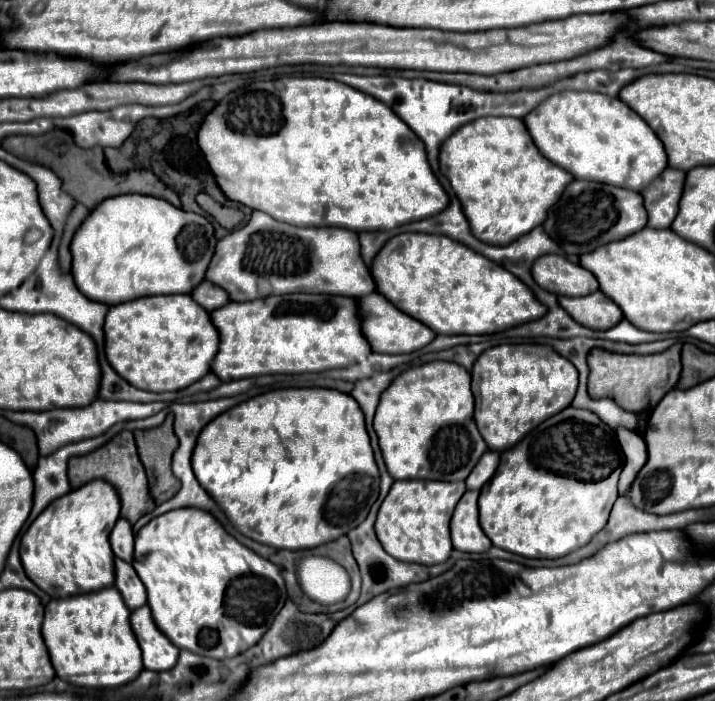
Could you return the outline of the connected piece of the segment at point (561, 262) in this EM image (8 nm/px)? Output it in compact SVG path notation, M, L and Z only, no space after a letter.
M557 254L539 256L531 266L531 276L543 290L557 296L587 296L599 290L599 284L591 272Z

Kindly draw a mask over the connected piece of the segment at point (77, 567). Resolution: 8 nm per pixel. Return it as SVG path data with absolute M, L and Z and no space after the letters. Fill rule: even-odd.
M91 480L81 488L71 490L65 496L53 500L21 536L19 554L27 576L51 598L55 598L55 594L73 596L73 594L87 594L105 586L113 586L113 552L109 544L109 534L111 528L115 526L115 520L119 518L119 510L121 504L115 488L109 482L101 482L101 480L97 482Z

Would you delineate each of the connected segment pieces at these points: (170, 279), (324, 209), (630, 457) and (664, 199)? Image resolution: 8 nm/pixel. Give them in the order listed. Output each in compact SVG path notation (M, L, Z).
M113 196L99 202L75 230L71 240L71 276L75 280L75 286L87 298L103 302L107 306L153 294L189 294L205 278L205 270L213 256L215 244L217 240L213 238L213 228L203 216L185 212L181 208L175 208L167 200L153 196Z
M281 78L283 88L279 90L279 80L275 80L275 90L271 92L271 82L253 82L245 86L245 98L243 98L243 86L229 92L225 98L217 102L217 106L205 114L199 132L197 132L197 144L203 152L203 158L221 188L221 192L233 200L239 202L251 210L263 210L269 212L275 220L283 220L287 224L295 226L339 226L339 228L351 228L353 232L365 232L365 230L391 230L427 216L433 216L435 212L441 212L447 208L447 192L437 182L435 174L431 172L427 164L427 154L423 148L423 142L387 108L383 102L375 100L373 96L367 96L365 92L359 92L343 82L327 80L327 78Z
M615 428L615 434L625 454L625 466L619 476L619 492L625 492L625 488L631 486L631 480L635 480L639 468L643 468L643 464L647 462L647 448L643 436L637 434L635 430Z
M667 168L653 184L643 188L643 206L647 210L649 228L669 228L677 216L685 174L675 168Z

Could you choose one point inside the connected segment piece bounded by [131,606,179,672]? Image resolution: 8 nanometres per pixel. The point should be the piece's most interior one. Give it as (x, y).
(159, 652)

